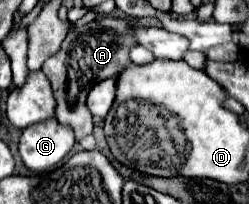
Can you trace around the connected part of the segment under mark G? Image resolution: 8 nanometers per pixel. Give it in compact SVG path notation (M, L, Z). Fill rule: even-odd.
M49 119L43 123L35 123L23 131L21 141L19 141L19 153L21 153L21 159L29 171L49 173L65 161L65 157L71 153L73 145L75 145L75 137L73 137L71 127L61 125L57 119Z

